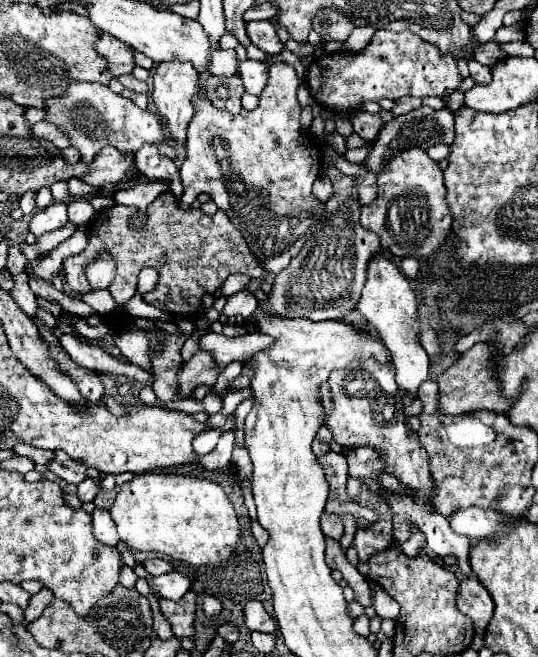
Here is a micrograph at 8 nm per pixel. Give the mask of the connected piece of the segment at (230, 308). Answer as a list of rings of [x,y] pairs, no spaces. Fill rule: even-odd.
[[[244,290],[244,292],[238,292],[228,298],[224,314],[228,314],[230,318],[240,322],[240,320],[246,320],[256,310],[256,306],[258,306],[258,300],[256,300],[254,292]]]

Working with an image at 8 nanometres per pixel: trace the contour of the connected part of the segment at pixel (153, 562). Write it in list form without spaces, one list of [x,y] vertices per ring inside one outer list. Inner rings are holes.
[[[150,558],[150,560],[144,560],[144,568],[146,568],[148,574],[152,574],[152,576],[168,574],[168,572],[174,570],[174,566],[172,566],[168,560],[162,560],[162,558]]]

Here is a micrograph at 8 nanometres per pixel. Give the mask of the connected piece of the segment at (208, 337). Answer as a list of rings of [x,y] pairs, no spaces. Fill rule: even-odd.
[[[252,332],[236,338],[228,338],[224,334],[204,334],[200,338],[200,348],[208,350],[214,354],[216,362],[220,368],[226,368],[230,362],[240,362],[244,364],[252,354],[262,352],[274,344],[274,338],[262,334],[262,332]]]

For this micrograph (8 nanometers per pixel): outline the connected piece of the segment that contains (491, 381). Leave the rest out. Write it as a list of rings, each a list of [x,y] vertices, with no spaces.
[[[478,342],[474,344],[468,352],[464,352],[454,366],[450,366],[442,376],[438,376],[438,386],[440,386],[440,410],[444,414],[470,414],[476,410],[492,410],[492,412],[502,412],[506,414],[512,408],[512,398],[502,396],[500,382],[494,372],[494,358],[496,346],[490,342]]]

